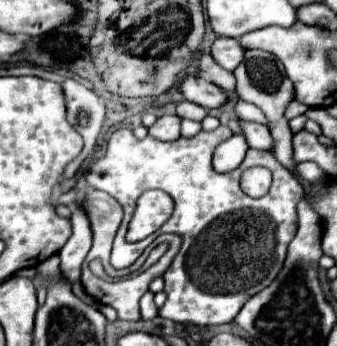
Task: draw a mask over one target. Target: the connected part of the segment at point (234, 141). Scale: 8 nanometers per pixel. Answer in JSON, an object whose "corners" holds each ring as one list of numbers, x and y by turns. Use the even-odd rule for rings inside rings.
{"corners":[[241,133,231,135,227,141,223,141,215,147,215,153,213,153,215,171,219,171,219,173,233,171,235,167,241,165,243,157,245,157,245,151,247,151,245,137]]}

